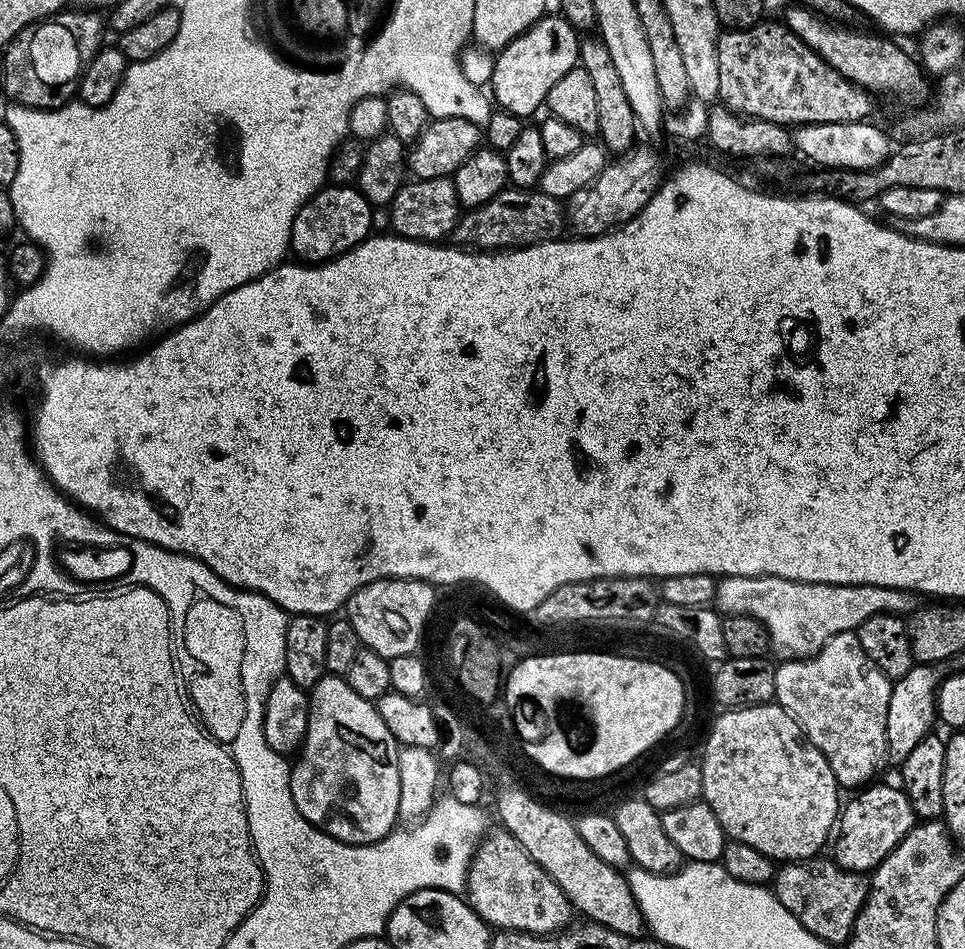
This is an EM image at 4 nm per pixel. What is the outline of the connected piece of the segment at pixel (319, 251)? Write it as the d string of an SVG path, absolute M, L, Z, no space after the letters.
M338 184L321 188L302 205L294 218L290 241L291 255L297 261L313 265L335 260L351 248L357 248L373 231L372 209L373 205L360 193L359 187Z

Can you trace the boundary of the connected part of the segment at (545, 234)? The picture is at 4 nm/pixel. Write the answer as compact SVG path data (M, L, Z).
M509 187L490 202L467 209L453 228L451 239L472 250L511 250L543 240L559 240L565 232L566 208L561 201L539 190Z

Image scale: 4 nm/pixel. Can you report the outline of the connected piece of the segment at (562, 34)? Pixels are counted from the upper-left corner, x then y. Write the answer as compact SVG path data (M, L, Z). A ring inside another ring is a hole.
M545 14L531 24L518 38L514 38L495 57L492 66L491 99L497 100L503 111L521 118L529 118L539 108L545 107L546 94L554 87L554 82L562 78L580 59L580 40L576 29L559 14Z

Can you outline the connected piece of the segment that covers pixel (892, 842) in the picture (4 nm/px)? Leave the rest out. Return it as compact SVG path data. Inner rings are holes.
M869 783L863 790L857 791L853 795L857 796L849 804L847 801L843 805L838 817L834 859L836 865L847 872L871 873L884 861L886 854L890 854L890 850L894 850L894 846L898 846L902 838L906 838L913 824L917 823L914 810L910 806L910 798L904 793L903 787L895 783L876 783Z

